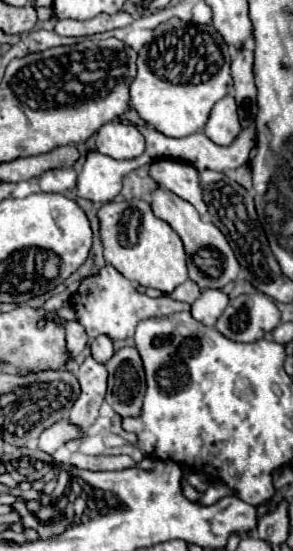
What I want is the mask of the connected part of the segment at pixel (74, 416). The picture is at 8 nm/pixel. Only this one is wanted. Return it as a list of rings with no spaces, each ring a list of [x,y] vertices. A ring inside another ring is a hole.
[[[88,357],[78,367],[76,377],[82,385],[82,393],[68,415],[68,423],[76,425],[84,431],[84,429],[92,427],[92,423],[98,417],[98,409],[100,409],[104,395],[106,395],[108,371],[102,363],[96,363],[92,357]]]

